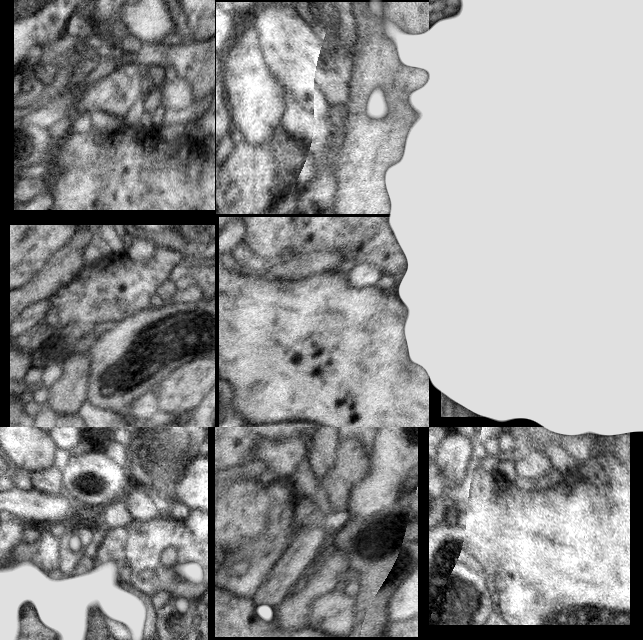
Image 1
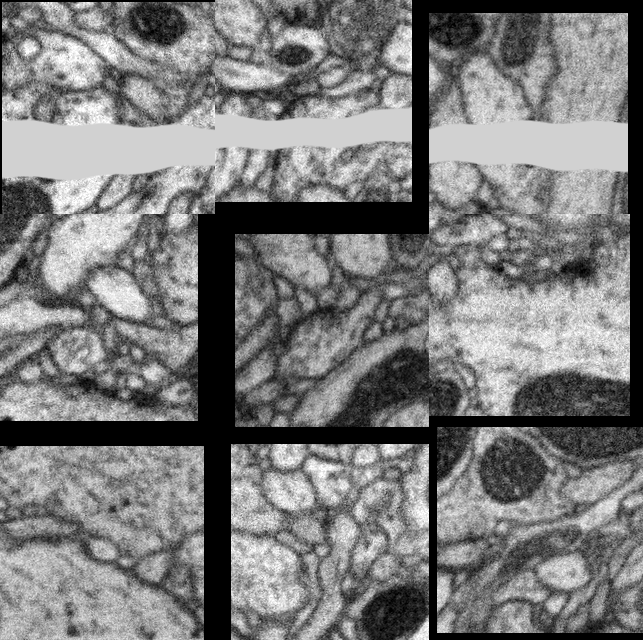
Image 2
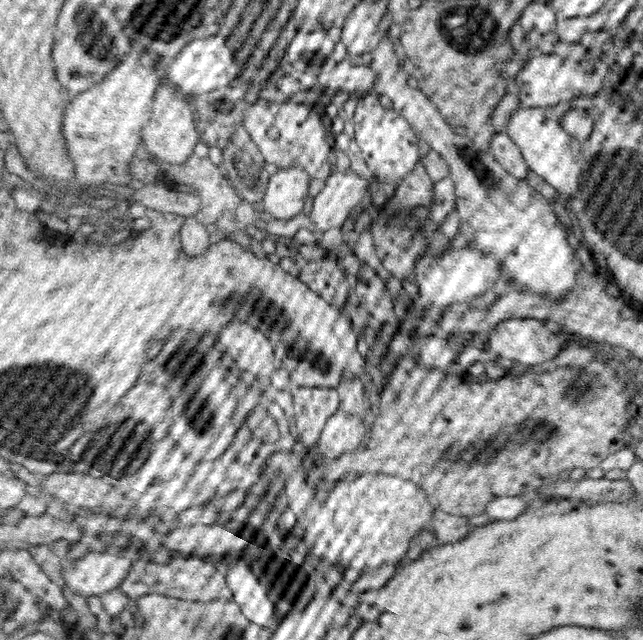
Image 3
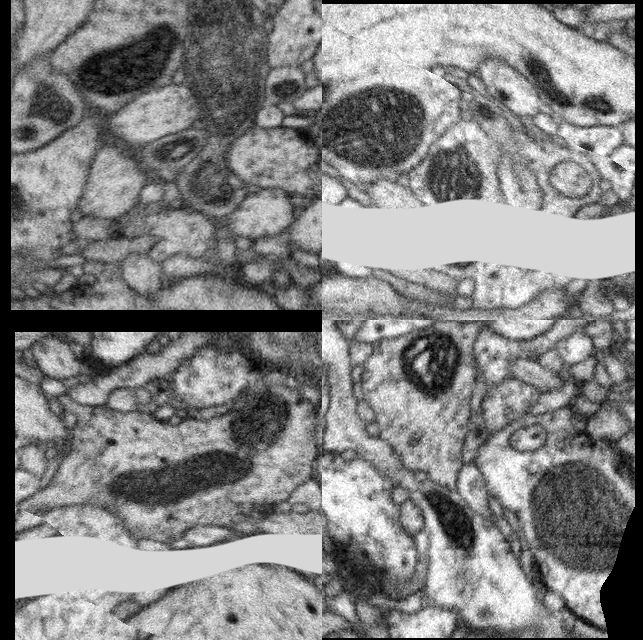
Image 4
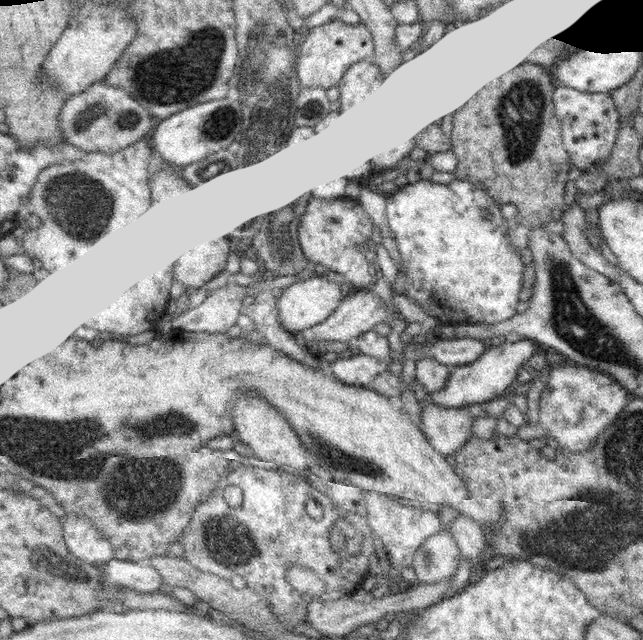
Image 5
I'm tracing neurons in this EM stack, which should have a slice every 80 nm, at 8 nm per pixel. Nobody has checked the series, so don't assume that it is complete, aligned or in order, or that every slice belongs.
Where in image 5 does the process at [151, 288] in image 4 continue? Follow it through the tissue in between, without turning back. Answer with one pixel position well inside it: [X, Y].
[221, 311]

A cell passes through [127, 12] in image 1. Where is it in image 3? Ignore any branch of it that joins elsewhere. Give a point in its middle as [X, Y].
[441, 280]

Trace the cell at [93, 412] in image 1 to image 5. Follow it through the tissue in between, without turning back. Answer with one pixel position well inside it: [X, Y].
[401, 527]

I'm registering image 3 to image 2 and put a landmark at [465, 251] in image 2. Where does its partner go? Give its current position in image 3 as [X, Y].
[170, 220]

